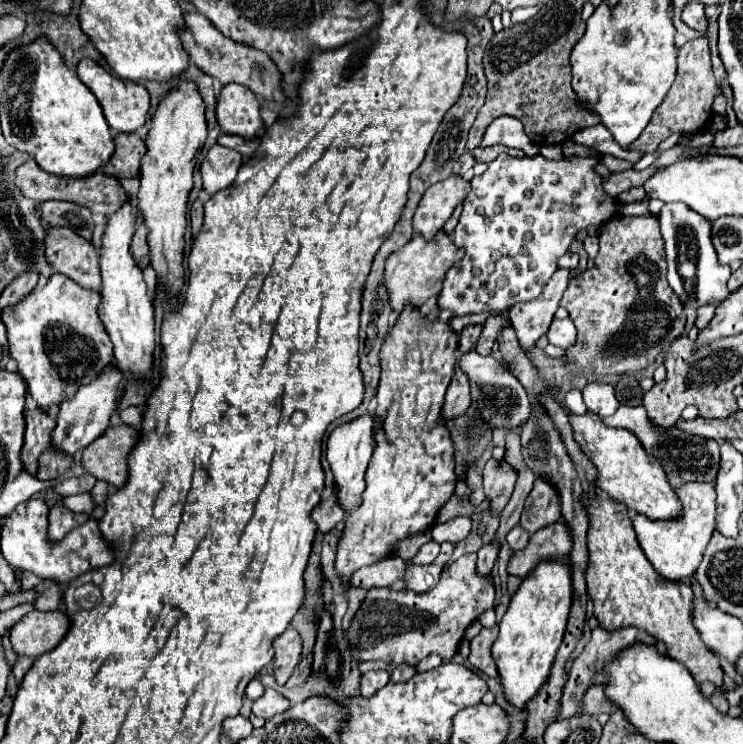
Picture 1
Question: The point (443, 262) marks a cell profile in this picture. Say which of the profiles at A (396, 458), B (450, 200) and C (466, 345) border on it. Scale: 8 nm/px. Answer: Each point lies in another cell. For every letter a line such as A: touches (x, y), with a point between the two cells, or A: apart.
A: touches (405, 307)
B: touches (424, 237)
C: apart

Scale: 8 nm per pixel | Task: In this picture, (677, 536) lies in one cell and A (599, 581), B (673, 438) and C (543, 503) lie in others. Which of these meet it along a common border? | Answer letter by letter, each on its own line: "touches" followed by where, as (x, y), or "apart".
A: touches (648, 558)
B: touches (693, 481)
C: apart

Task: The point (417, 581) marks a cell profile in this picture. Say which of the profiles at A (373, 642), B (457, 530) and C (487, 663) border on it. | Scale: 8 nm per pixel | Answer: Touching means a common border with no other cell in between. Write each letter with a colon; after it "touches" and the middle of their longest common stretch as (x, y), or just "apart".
A: touches (427, 590)
B: touches (447, 541)
C: apart

